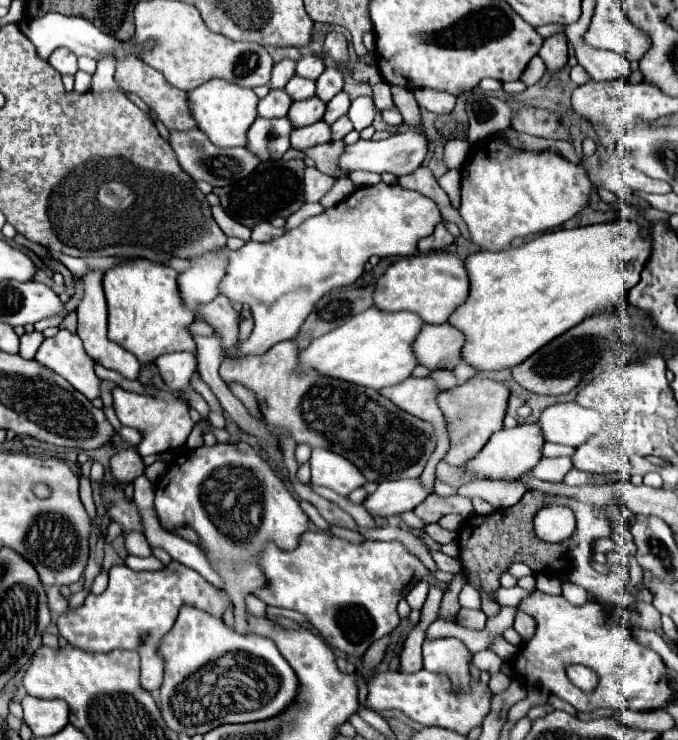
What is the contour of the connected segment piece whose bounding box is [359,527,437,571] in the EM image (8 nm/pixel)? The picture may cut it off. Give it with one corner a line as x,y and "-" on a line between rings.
359,527
359,533
365,535
365,539
399,541
399,543
405,545
405,549
407,549
411,555
419,557
421,563
423,563
427,569
431,569
431,571
437,569
437,567
435,567
435,561
433,561
431,555
429,555
429,549
427,549
425,541
423,541
417,533
413,533
411,529
407,529
407,527
385,527
385,529
363,529
363,527

